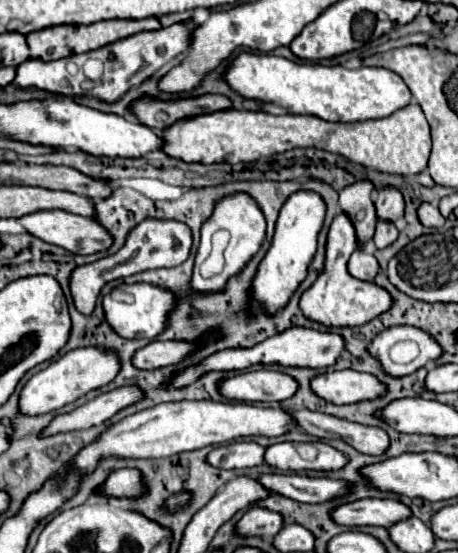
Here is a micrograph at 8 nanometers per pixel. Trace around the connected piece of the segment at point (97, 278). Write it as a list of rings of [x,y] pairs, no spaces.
[[[146,218],[140,224],[136,224],[128,236],[124,246],[106,258],[100,258],[96,262],[76,266],[70,274],[70,294],[74,300],[74,306],[82,314],[90,314],[96,306],[96,298],[102,290],[102,286],[110,280],[132,276],[136,272],[148,270],[148,268],[172,268],[182,264],[188,258],[192,246],[192,234],[190,228],[184,222],[178,220],[156,220],[156,218]]]

